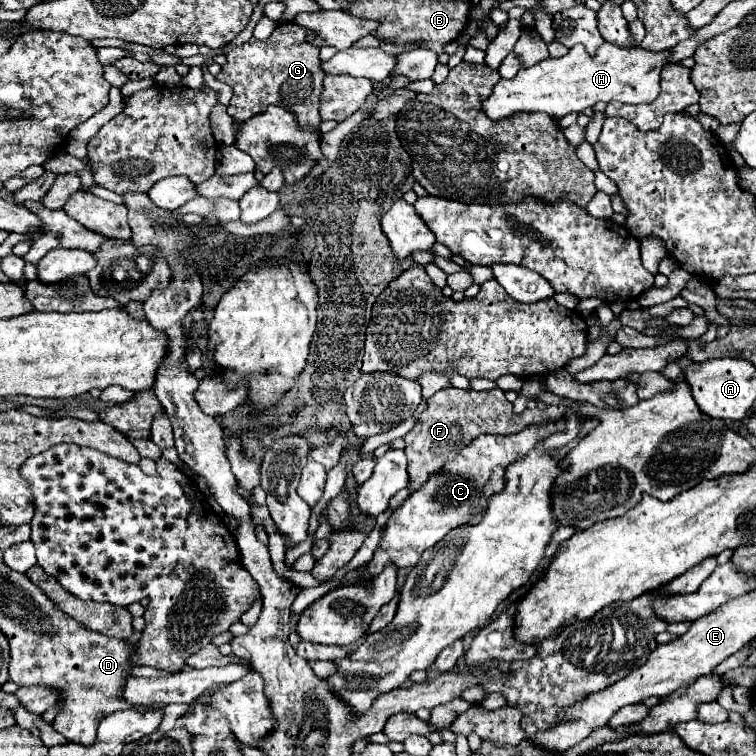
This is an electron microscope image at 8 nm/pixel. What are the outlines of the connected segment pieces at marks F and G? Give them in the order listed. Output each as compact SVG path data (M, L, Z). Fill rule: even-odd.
M442 388L430 400L428 408L422 412L420 420L414 428L404 436L406 442L406 456L408 456L408 474L410 474L410 488L420 488L430 474L442 470L442 466L456 458L462 450L462 444L470 444L480 434L518 434L528 426L546 426L562 418L566 410L566 402L548 404L546 408L526 408L522 414L514 414L512 402L506 400L500 388L474 392L474 390L460 390L460 388Z
M280 22L268 40L260 42L260 40L250 38L248 42L240 44L240 46L234 46L226 54L228 62L222 66L222 70L220 70L220 74L216 78L220 82L232 86L232 90L234 90L234 96L232 96L232 100L228 104L228 114L234 120L242 120L242 122L250 120L250 118L254 118L254 116L264 111L264 105L262 104L276 104L276 106L282 106L282 108L294 112L300 124L312 124L314 128L320 126L318 108L320 108L320 94L322 94L324 72L320 68L320 56L318 56L320 48L310 44L308 36L310 36L310 32L306 32L298 24L294 24L294 22Z

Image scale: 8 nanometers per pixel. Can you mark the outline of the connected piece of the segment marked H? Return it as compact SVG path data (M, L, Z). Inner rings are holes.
M604 42L594 56L590 56L582 44L568 50L562 58L546 58L532 68L520 70L510 80L500 80L490 98L482 104L482 110L492 120L502 120L516 112L546 112L552 118L562 118L570 112L582 112L596 102L624 102L644 104L658 98L660 72L670 58L670 50L650 52L642 46L618 48Z

